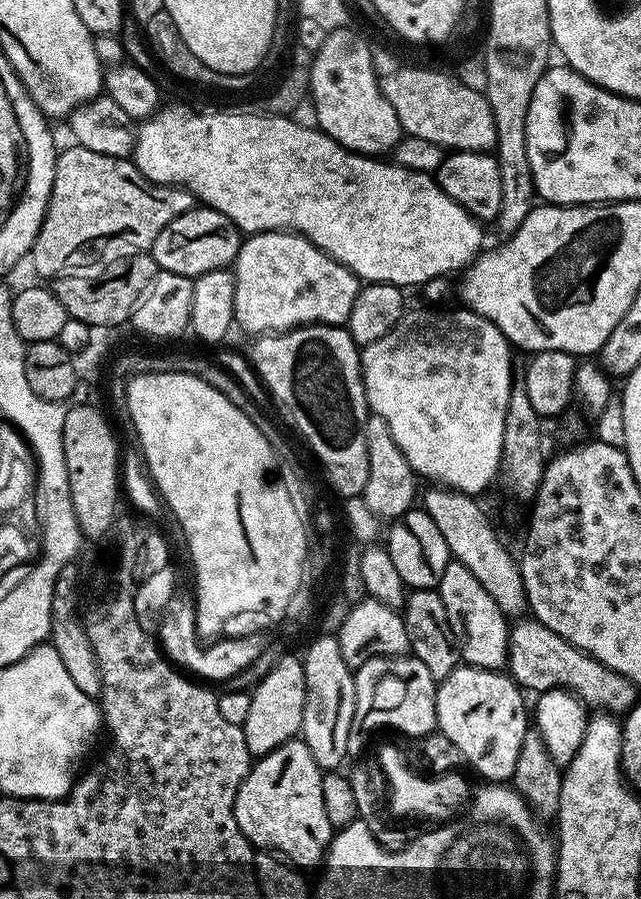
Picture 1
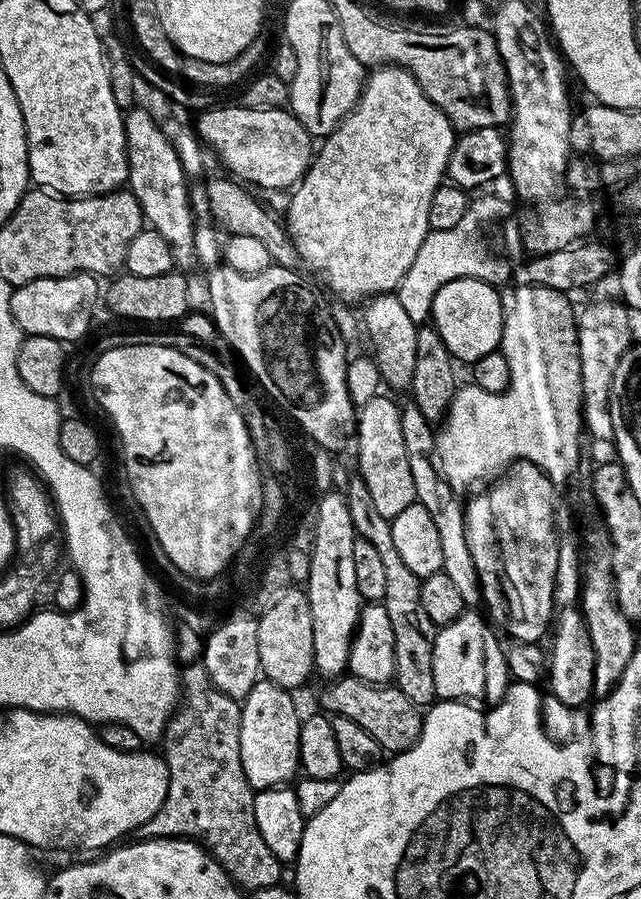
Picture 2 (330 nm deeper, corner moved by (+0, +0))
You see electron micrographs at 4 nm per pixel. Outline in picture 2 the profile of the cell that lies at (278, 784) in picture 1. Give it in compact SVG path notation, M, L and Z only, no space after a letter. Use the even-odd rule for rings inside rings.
M261 678L241 703L238 746L242 754L242 770L246 774L246 782L250 782L254 790L287 785L295 781L300 772L298 734L302 712L296 709L292 696L289 689Z

